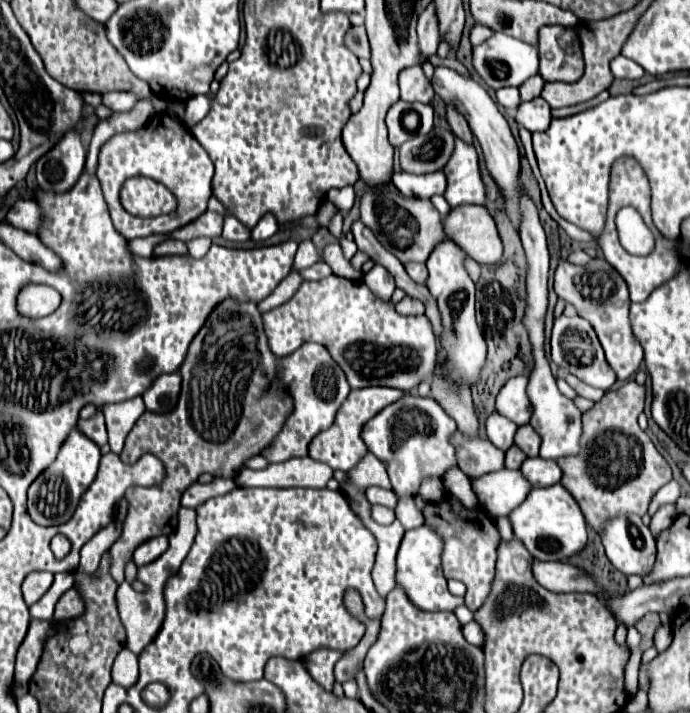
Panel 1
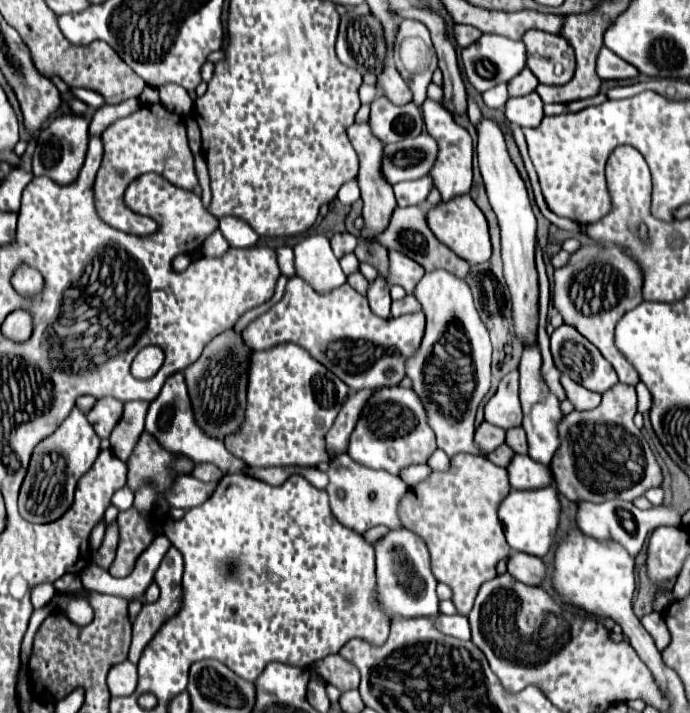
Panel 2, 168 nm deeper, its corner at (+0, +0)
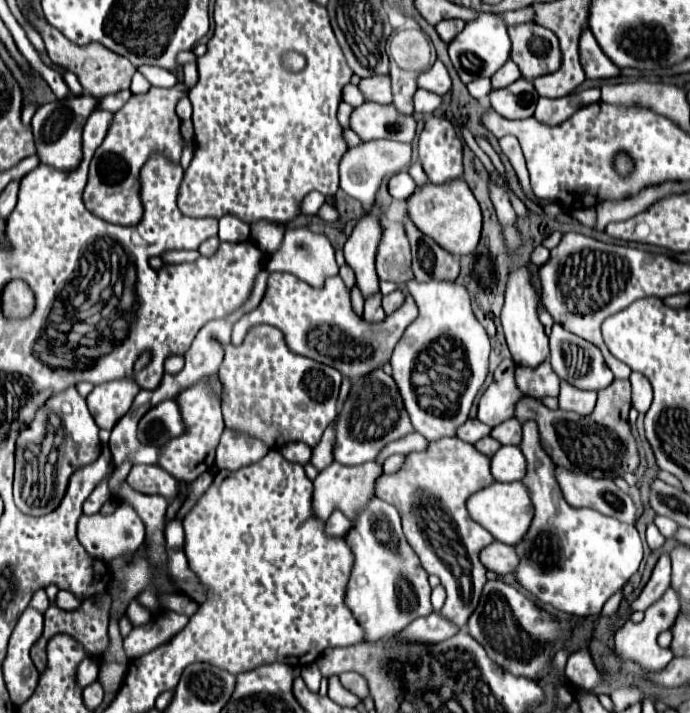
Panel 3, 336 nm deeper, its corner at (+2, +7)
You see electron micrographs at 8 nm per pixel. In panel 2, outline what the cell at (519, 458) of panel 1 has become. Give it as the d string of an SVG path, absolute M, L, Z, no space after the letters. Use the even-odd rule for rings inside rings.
M502 444L500 448L496 448L494 452L490 452L490 454L486 454L486 456L488 456L488 460L490 460L492 464L506 468L506 466L512 462L512 456L514 456L514 452L512 452L512 448L508 448L506 444Z

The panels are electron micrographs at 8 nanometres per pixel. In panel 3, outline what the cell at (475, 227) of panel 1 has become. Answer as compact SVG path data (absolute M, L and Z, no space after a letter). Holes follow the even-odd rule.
M454 179L442 185L434 185L428 181L420 189L416 189L412 197L408 197L408 217L426 237L432 237L442 249L452 255L468 255L480 241L480 205L464 179Z

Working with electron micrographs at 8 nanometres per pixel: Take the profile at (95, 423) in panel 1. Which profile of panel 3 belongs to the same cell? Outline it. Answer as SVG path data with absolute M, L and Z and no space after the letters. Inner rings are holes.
M132 377L122 381L110 381L96 385L94 391L86 397L88 409L100 429L112 429L116 421L130 409L134 397L138 395L140 387Z

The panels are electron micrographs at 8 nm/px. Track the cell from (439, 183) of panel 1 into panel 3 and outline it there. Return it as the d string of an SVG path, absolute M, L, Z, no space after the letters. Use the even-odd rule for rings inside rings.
M406 171L396 173L396 175L390 177L390 181L388 181L388 193L390 193L394 199L408 199L414 191L416 191L416 183L412 181L412 177L410 177Z

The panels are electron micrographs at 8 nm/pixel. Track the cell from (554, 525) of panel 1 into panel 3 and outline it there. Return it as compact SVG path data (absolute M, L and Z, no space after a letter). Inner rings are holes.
M520 481L492 483L490 487L480 489L478 493L468 497L466 509L478 525L482 525L496 541L506 543L506 545L516 545L526 535L526 531L532 523L532 517L534 517L534 507L532 507L530 495Z

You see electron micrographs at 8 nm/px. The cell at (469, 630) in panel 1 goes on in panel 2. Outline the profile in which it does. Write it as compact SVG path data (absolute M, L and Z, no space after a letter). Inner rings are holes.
M440 616L436 620L436 628L442 632L442 634L448 634L448 636L454 636L454 638L460 638L460 640L470 640L470 624L468 624L468 618L466 616Z

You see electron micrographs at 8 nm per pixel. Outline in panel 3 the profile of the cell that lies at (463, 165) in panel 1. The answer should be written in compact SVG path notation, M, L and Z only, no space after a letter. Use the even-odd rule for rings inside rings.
M426 115L418 157L432 183L446 183L462 175L462 141L448 119Z

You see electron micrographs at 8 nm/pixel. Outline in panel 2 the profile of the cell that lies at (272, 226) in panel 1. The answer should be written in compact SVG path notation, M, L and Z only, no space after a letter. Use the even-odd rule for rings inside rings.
M224 216L218 220L220 222L220 232L224 234L224 238L228 240L230 246L234 248L248 248L254 246L258 242L258 234L252 232L252 228L248 228L248 224L239 218L232 216Z

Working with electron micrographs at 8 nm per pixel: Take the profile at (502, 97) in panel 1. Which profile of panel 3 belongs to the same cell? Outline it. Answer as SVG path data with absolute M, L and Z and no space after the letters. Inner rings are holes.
M478 79L478 81L468 83L466 89L468 89L468 93L470 93L472 97L478 99L478 97L486 97L486 95L492 91L492 85L490 85L490 79Z

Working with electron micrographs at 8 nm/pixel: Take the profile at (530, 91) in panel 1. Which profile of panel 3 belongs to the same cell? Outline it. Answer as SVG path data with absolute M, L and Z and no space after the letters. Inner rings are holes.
M510 59L502 65L502 69L498 69L498 71L490 77L494 89L502 89L504 85L510 85L510 83L514 83L514 81L518 81L518 79L520 79L520 69L518 69L518 65L516 65L514 61L510 61Z

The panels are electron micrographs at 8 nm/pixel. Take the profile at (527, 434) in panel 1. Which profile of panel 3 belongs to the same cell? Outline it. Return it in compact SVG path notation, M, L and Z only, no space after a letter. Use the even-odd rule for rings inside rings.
M518 419L504 421L502 425L492 429L490 437L494 437L502 445L520 445L520 441L522 441L522 425L520 425Z

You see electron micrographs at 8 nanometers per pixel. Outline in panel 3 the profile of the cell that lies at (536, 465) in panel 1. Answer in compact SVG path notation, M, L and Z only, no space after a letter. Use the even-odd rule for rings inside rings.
M504 445L490 457L490 473L494 481L510 483L520 481L526 475L526 459L520 451L520 447Z

